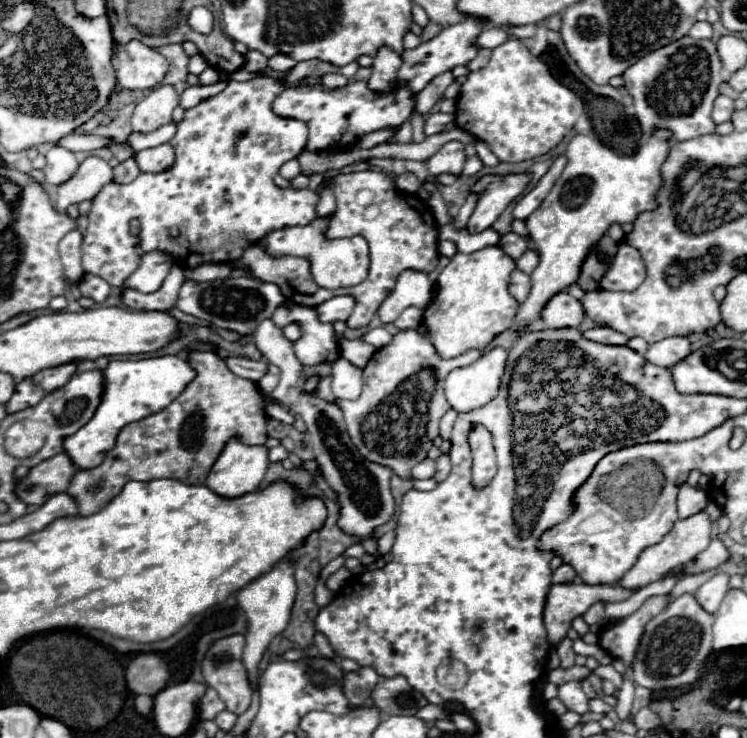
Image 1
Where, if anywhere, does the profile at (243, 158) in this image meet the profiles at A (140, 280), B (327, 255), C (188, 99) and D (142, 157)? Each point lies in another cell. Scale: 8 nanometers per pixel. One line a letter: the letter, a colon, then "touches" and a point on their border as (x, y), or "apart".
A: touches (142, 258)
B: touches (286, 226)
C: touches (208, 96)
D: touches (168, 168)

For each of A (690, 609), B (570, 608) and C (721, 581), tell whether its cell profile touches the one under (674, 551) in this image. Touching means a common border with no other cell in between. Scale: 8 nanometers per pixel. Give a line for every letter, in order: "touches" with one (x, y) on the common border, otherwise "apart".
A: apart
B: touches (625, 587)
C: apart

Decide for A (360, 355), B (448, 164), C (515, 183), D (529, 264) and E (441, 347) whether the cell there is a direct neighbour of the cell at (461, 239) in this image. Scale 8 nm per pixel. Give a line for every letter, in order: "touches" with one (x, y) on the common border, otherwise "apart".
A: apart
B: apart
C: touches (477, 232)
D: apart
E: touches (476, 250)

